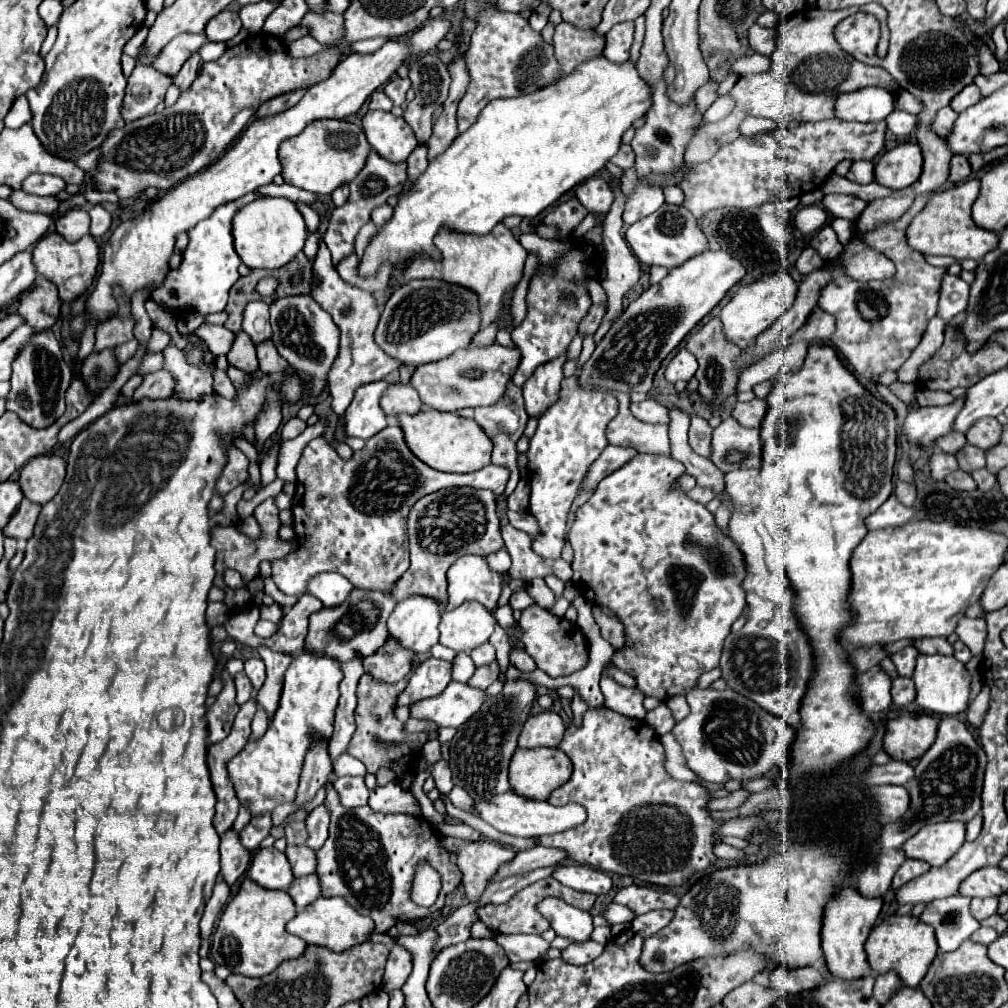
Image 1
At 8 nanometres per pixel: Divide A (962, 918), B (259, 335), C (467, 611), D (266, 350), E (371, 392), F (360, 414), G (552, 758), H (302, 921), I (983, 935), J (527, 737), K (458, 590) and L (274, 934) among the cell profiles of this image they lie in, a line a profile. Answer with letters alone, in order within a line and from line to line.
A
B
C
D
E F
G
H
I
J
K
L

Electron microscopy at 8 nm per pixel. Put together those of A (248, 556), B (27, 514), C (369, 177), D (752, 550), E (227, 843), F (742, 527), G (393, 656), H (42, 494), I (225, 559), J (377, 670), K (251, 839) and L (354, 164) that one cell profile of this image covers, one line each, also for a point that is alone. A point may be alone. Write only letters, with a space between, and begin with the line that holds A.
A I
B
C
D F
E
G J
H
K
L

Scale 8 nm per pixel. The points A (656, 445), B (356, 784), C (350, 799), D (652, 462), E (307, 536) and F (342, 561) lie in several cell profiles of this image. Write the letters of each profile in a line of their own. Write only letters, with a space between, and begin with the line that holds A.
A
B C
D
E F

